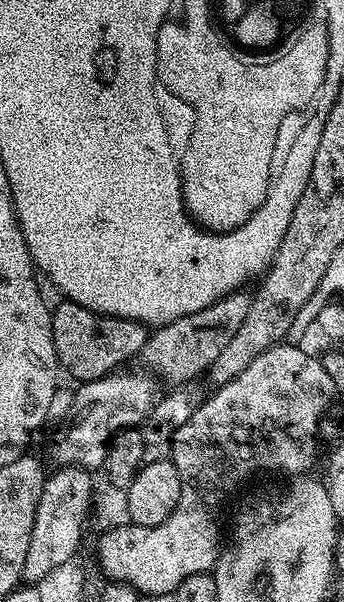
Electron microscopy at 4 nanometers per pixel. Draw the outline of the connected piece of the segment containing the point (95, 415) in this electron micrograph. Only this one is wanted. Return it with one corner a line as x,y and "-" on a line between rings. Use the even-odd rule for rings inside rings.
116,370
110,375
94,379
93,382
82,382
76,388
72,410
76,419
66,431
63,439
55,440
49,449
54,466
77,466
90,471
97,470
98,465
99,468
101,465
99,443
110,444
116,435
128,429
135,429
142,419
144,422
150,416
157,402
156,380
142,370
139,370
140,372
127,370

